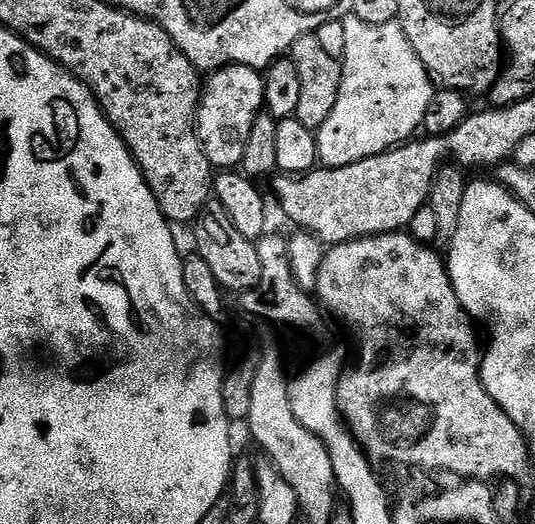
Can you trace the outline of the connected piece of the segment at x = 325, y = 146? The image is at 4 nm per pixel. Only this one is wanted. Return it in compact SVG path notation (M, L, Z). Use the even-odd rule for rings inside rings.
M351 16L344 18L347 31L347 51L341 67L341 86L339 99L335 99L335 111L331 111L327 123L315 130L317 135L317 160L326 169L347 167L363 159L371 159L389 149L408 142L416 129L425 124L427 106L431 104L435 92L432 77L424 63L415 55L403 27L397 21L372 25L363 19Z

